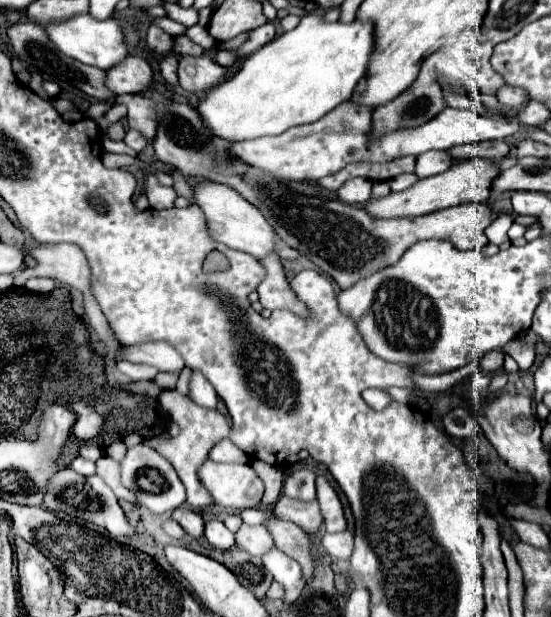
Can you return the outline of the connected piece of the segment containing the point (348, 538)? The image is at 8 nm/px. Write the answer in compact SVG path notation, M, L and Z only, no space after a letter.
M322 532L320 534L320 546L324 548L324 552L332 558L338 560L348 560L352 554L352 532Z

